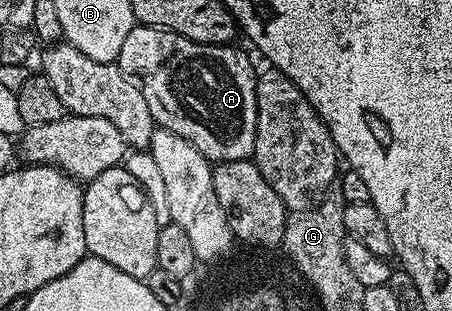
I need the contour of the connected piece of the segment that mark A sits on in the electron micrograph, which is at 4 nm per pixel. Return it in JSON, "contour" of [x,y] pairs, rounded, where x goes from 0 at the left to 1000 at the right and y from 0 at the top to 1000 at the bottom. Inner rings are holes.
{"contour":[[[301,77],[274,125],[274,154],[265,154],[257,206],[272,238],[294,244],[314,280],[319,322],[327,322],[327,347],[356,415],[376,418],[389,437],[416,450],[425,476],[440,482],[467,527],[480,527],[553,508],[566,450],[566,222],[553,203],[551,180],[522,151],[518,141],[442,141],[378,96]]]}

